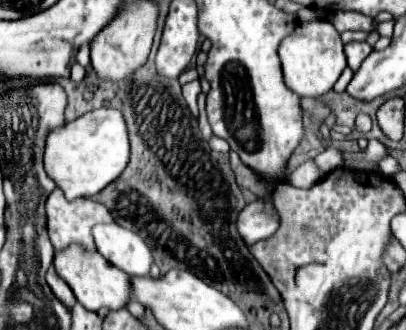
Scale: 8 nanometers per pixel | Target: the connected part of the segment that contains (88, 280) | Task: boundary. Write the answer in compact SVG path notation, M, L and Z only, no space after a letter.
M74 245L72 249L66 249L64 253L54 255L54 267L60 273L60 277L68 281L76 299L88 311L98 311L102 307L110 311L118 311L118 309L124 309L132 299L132 279L124 271L110 265L100 253L84 253L84 249Z

